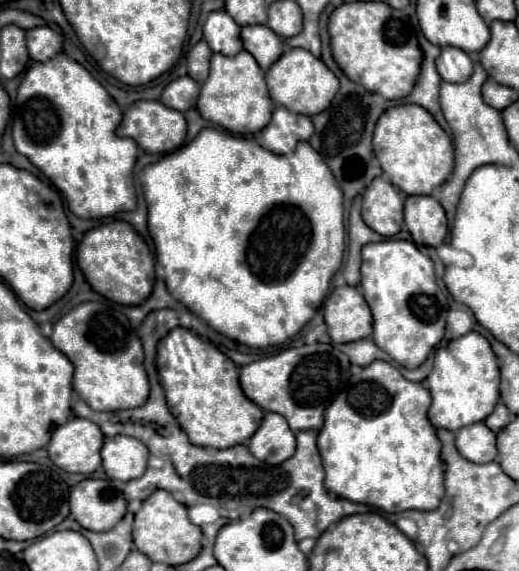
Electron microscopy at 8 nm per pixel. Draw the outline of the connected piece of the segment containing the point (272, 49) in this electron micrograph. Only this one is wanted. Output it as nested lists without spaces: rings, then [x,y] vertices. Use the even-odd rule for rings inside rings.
[[[243,26],[241,28],[243,48],[253,54],[263,70],[269,70],[273,62],[283,54],[283,40],[269,26]]]

